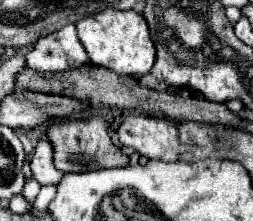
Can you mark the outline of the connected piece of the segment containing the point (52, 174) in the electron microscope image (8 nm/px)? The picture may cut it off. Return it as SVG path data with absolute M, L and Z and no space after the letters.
M41 140L37 144L35 156L31 160L31 172L37 178L39 184L59 184L59 180L63 178L63 172L59 172L53 166L53 148L47 140Z

